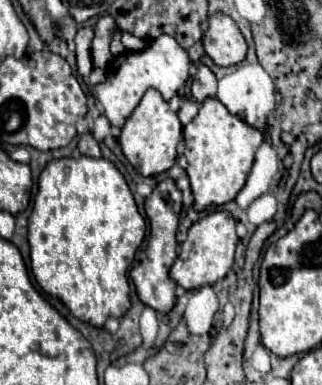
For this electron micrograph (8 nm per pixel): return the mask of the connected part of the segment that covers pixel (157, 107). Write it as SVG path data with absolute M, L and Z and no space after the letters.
M147 90L137 108L133 110L133 114L125 120L117 140L125 158L141 176L157 176L167 172L175 164L181 132L183 126L177 114L169 108L169 104L161 98L161 94L157 94L157 90Z

